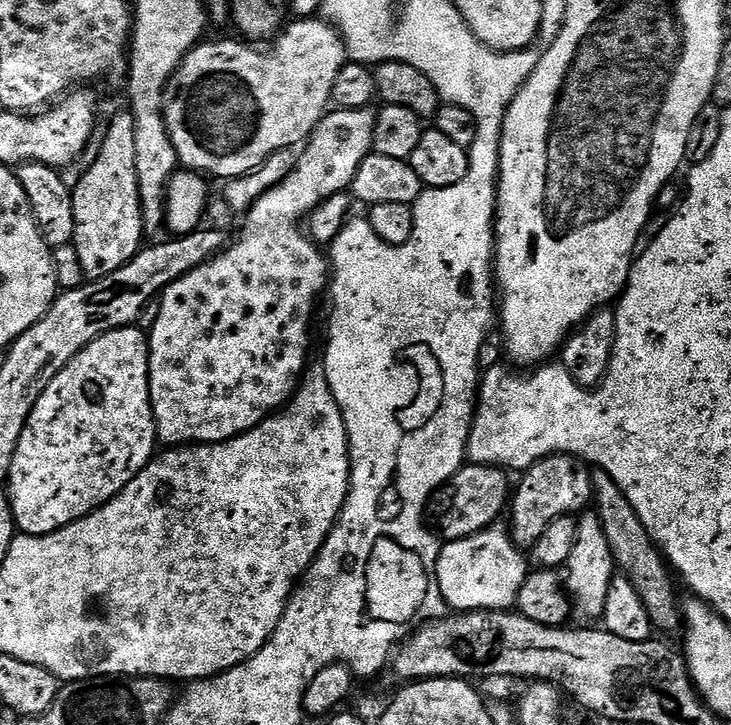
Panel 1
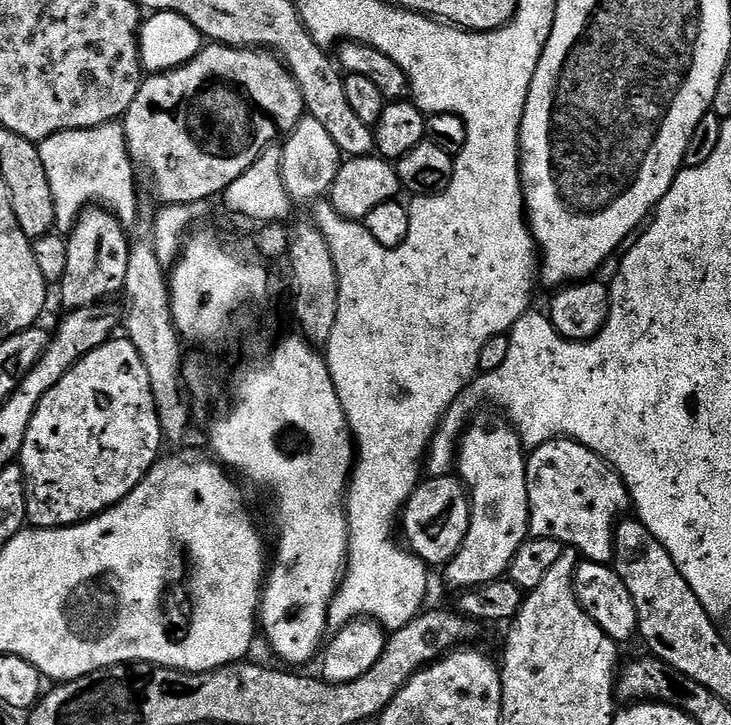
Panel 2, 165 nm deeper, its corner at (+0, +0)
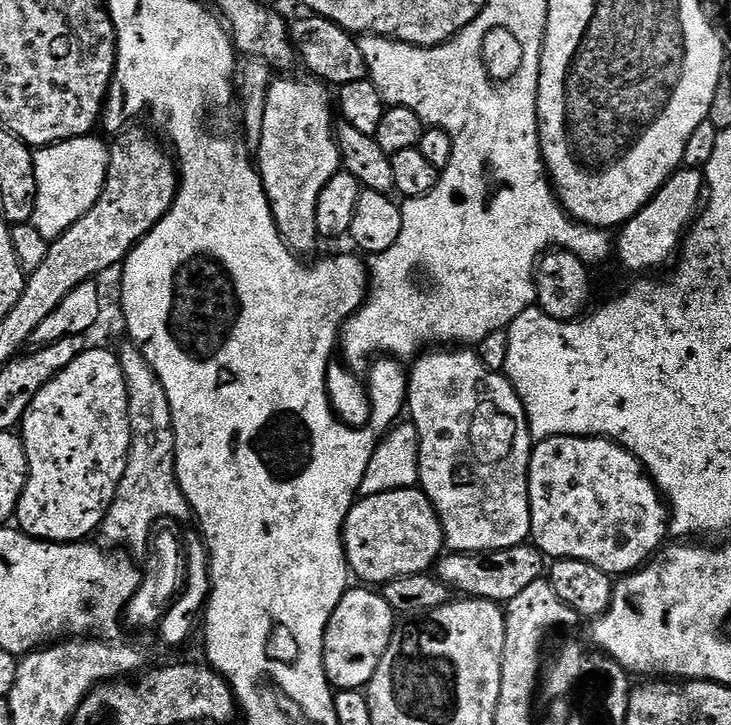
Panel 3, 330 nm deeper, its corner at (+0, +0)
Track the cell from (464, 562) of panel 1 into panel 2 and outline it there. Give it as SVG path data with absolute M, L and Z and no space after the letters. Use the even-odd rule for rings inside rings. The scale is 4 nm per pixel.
M477 411L458 441L458 476L470 493L472 513L470 530L458 554L446 566L448 580L456 590L501 579L514 554L529 539L527 473L526 449L516 429L499 411Z

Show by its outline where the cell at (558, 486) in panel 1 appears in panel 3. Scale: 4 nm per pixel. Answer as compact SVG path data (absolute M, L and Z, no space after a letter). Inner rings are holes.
M555 436L549 440L539 441L533 447L529 458L528 474L528 505L530 506L530 522L532 523L531 543L546 558L557 560L581 560L598 566L607 576L623 578L630 572L635 572L649 563L661 551L664 539L670 536L670 509L665 497L656 487L652 477L644 468L644 463L630 450L626 450L621 444L615 444L613 440L606 440L603 436Z

